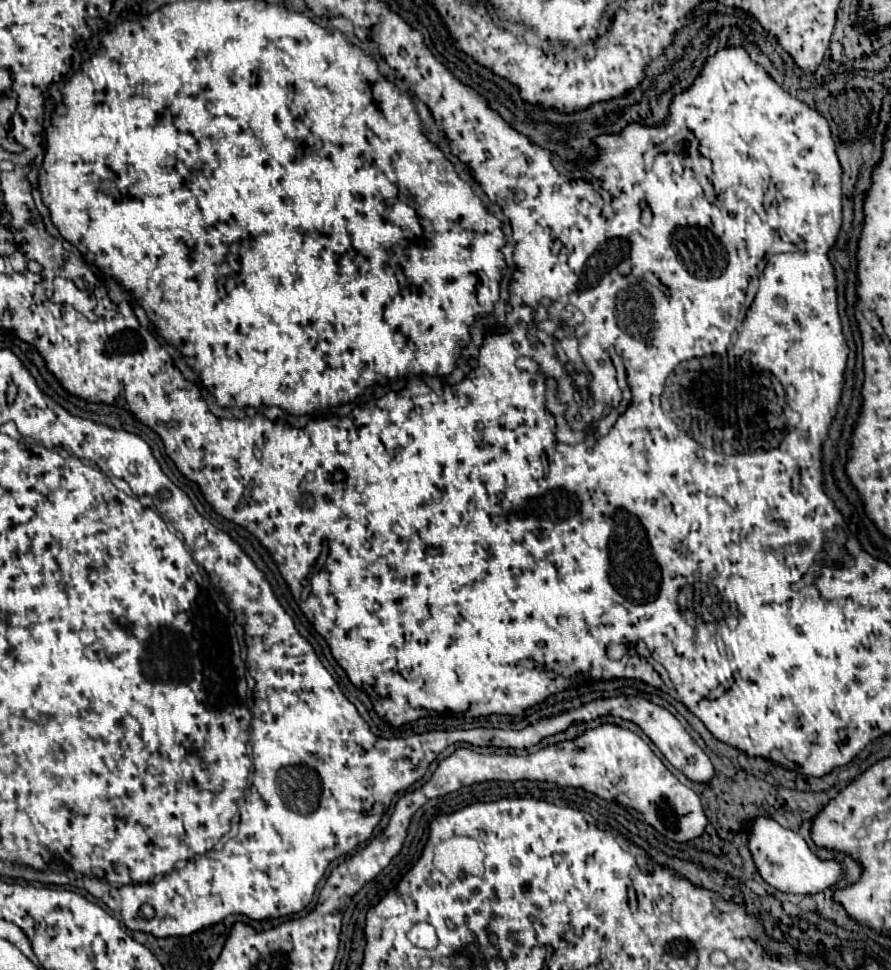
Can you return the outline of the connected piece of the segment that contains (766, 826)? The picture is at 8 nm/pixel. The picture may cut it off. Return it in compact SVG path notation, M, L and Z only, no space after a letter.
M757 818L751 822L751 826L747 826L749 836L749 850L753 854L755 866L761 872L763 880L769 882L771 886L775 886L781 892L791 892L791 894L817 894L823 892L827 888L831 888L833 884L837 884L843 876L843 866L837 860L823 860L819 856L815 856L811 852L811 848L807 846L807 842L783 828L781 824L777 824L771 818Z

